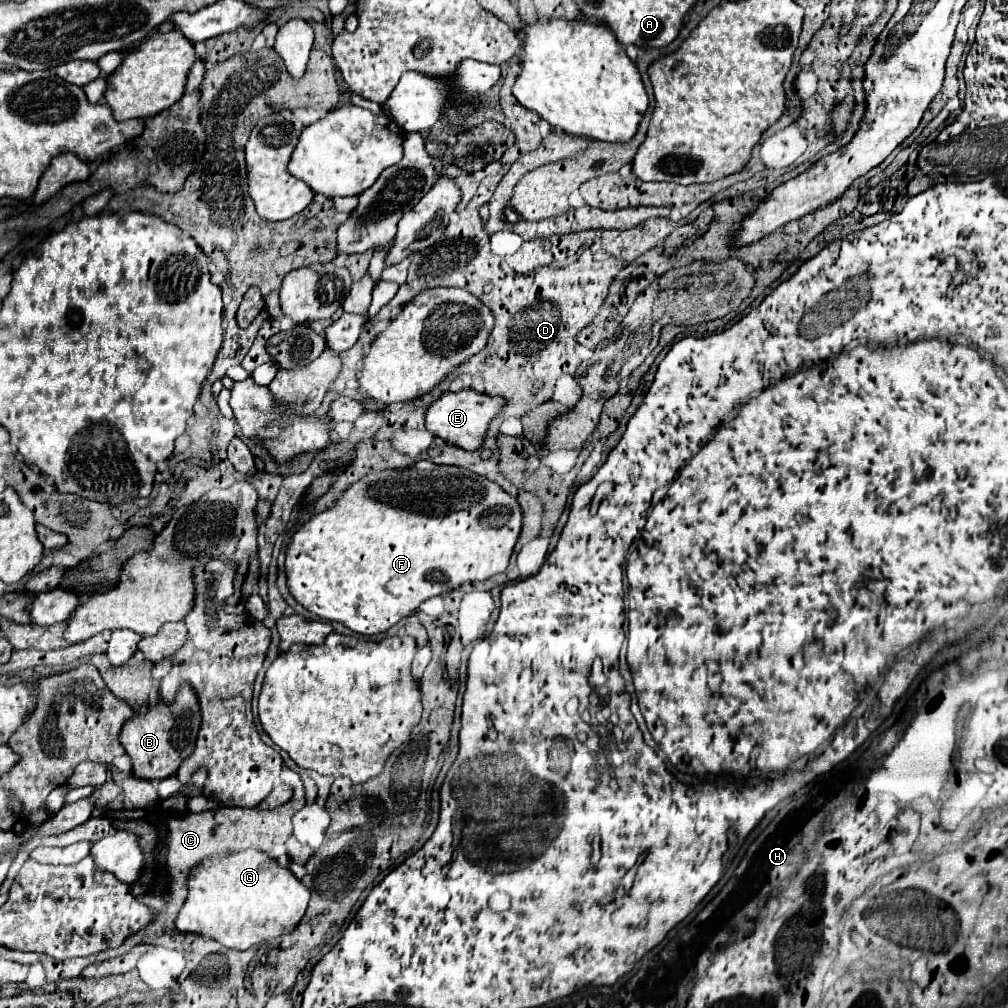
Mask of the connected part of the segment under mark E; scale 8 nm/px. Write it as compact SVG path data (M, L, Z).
M464 389L458 393L452 393L452 391L442 393L426 409L426 429L450 445L456 445L456 447L466 449L466 451L478 451L484 445L490 421L498 415L498 411L504 405L506 405L504 397L482 395L482 393L476 393L472 389Z

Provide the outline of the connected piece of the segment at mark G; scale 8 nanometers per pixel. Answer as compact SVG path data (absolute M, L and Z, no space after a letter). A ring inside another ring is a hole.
M256 849L242 851L240 855L226 855L226 857L218 855L218 857L206 859L202 865L198 865L192 871L188 879L188 887L190 887L188 899L176 919L178 931L210 937L222 943L224 947L238 949L238 951L244 951L262 941L292 933L302 921L302 917L306 915L308 903L310 903L310 891L306 889L306 885L300 879L296 879L296 875L290 869L280 867L274 859L270 859L266 853Z

